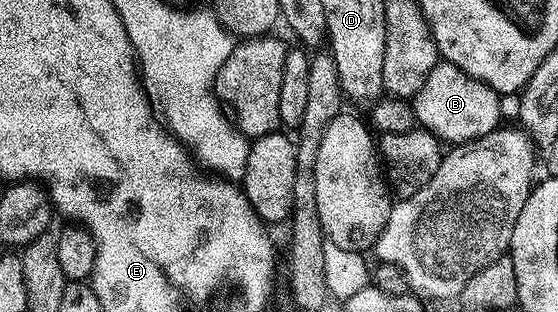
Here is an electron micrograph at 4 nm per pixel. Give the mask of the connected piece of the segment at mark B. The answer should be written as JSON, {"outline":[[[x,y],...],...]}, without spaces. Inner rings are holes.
{"outline":[[[439,60],[435,67],[428,72],[424,84],[413,97],[413,109],[416,123],[422,129],[429,131],[434,138],[438,138],[443,144],[458,144],[460,142],[471,142],[474,138],[480,138],[486,134],[492,134],[494,130],[500,129],[499,117],[503,114],[501,96],[489,84],[461,72],[451,62]]]}

